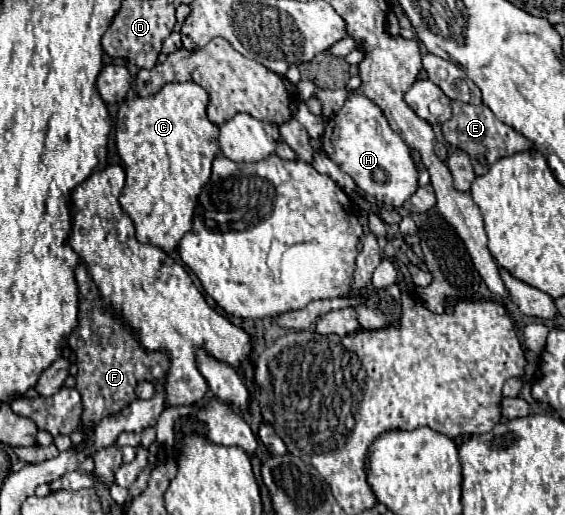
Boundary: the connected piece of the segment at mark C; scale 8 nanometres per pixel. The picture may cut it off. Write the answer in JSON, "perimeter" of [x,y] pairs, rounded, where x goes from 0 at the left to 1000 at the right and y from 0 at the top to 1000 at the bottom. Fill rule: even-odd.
{"perimeter":[[[343,157],[294,161],[276,184],[241,188],[209,212],[205,227],[205,285],[219,317],[223,359],[212,379],[216,406],[230,417],[248,472],[276,476],[290,487],[315,480],[333,445],[340,445],[340,414],[358,363],[372,351],[375,309],[386,297],[386,247],[365,227],[368,181]]]}

